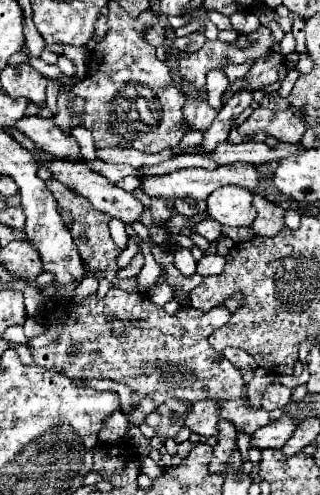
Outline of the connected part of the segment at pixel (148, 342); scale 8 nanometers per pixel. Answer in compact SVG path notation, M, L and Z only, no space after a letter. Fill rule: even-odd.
M112 288L104 298L92 294L84 302L50 300L44 314L48 314L46 330L28 340L30 354L40 366L60 368L72 378L106 378L122 382L132 394L138 394L138 398L148 396L154 404L162 404L170 398L186 400L190 404L198 400L218 400L222 420L232 422L236 432L248 436L270 422L264 408L250 406L242 374L208 344L208 336L232 316L226 306L216 306L206 314L192 306L184 306L176 314L166 314L148 294ZM54 320L64 320L62 328L58 328ZM110 320L124 322L122 336L110 328ZM132 320L138 320L140 324L128 326ZM72 344L80 346L78 356L66 352Z

